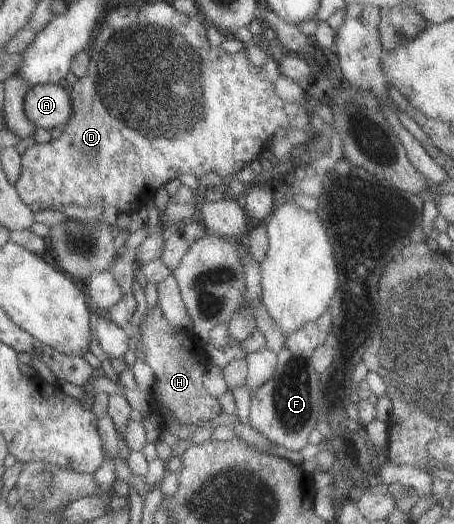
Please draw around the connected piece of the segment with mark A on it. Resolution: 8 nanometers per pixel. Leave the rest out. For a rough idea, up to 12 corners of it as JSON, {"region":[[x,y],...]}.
{"region":[[59,84],[32,86],[22,101],[35,127],[62,127],[70,97]]}

